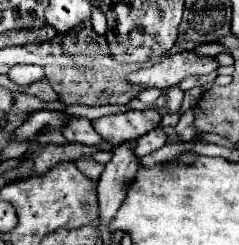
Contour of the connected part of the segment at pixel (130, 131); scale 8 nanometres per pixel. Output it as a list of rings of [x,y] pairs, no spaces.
[[[148,109],[148,111],[128,111],[122,115],[110,115],[102,117],[98,121],[92,121],[94,129],[112,145],[120,145],[124,141],[134,141],[148,131],[156,129],[160,125],[160,111]]]

